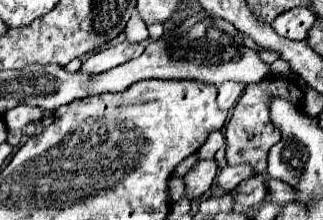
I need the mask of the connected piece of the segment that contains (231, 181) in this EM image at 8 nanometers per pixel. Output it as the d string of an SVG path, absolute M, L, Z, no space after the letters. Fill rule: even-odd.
M227 166L227 168L223 168L223 172L219 174L217 184L219 184L225 192L229 192L229 190L233 190L237 184L241 184L243 180L253 178L253 176L257 176L257 174L255 174L255 170L251 170L251 166Z

